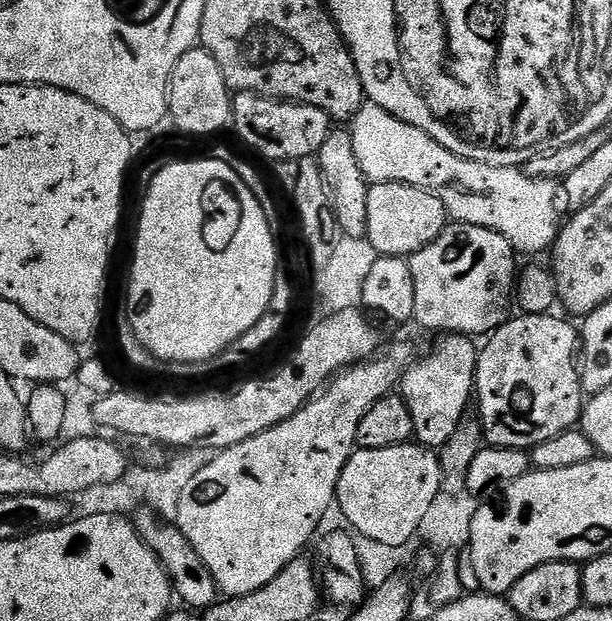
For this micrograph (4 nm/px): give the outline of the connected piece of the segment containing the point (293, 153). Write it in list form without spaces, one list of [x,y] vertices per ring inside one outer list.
[[[237,93],[232,100],[231,125],[236,126],[236,134],[252,150],[257,150],[262,157],[272,162],[296,161],[302,158],[316,158],[326,141],[326,136],[334,128],[333,119],[322,108],[307,106],[305,102],[285,102],[279,98],[264,98],[261,94]]]

